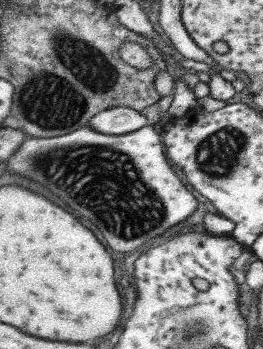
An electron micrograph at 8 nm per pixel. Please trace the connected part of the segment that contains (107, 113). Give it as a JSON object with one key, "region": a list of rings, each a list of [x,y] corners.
{"region":[[[120,106],[97,113],[89,124],[100,133],[126,135],[148,126],[148,119],[134,108]]]}

